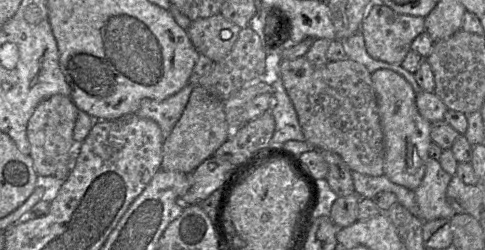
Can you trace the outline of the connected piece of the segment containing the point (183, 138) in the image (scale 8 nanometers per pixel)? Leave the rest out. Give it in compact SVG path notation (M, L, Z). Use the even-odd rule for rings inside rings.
M194 86L181 117L163 141L160 169L184 174L192 173L230 138L233 131L230 131L226 122L222 102L202 86Z

